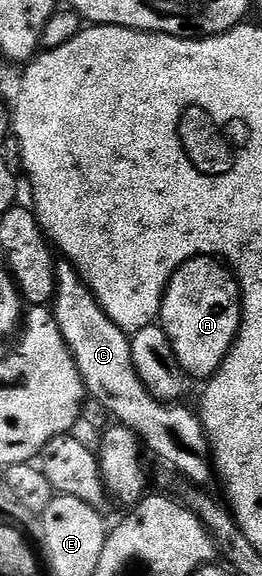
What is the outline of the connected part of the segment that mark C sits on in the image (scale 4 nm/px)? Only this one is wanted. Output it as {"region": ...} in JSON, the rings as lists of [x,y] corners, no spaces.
{"region":[[[69,262],[57,264],[57,295],[51,304],[54,318],[59,322],[59,330],[71,350],[77,363],[79,374],[85,383],[85,391],[94,400],[98,400],[106,408],[108,415],[124,427],[132,429],[140,437],[144,447],[149,448],[161,460],[166,460],[173,468],[178,468],[193,486],[209,486],[214,483],[215,473],[211,463],[209,439],[200,415],[189,408],[184,408],[181,402],[166,402],[151,394],[147,386],[139,378],[135,370],[135,362],[131,358],[130,337],[121,327],[111,320],[109,315],[101,309],[101,303],[93,293],[92,288],[81,277],[81,273]]]}

